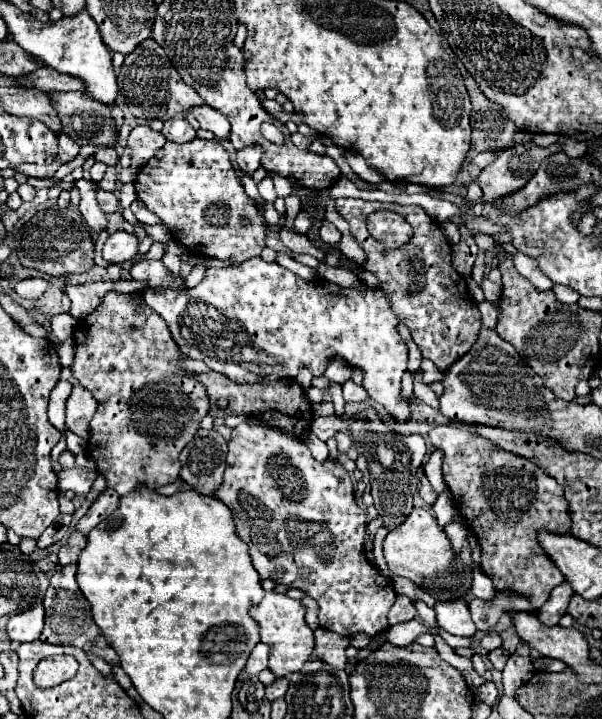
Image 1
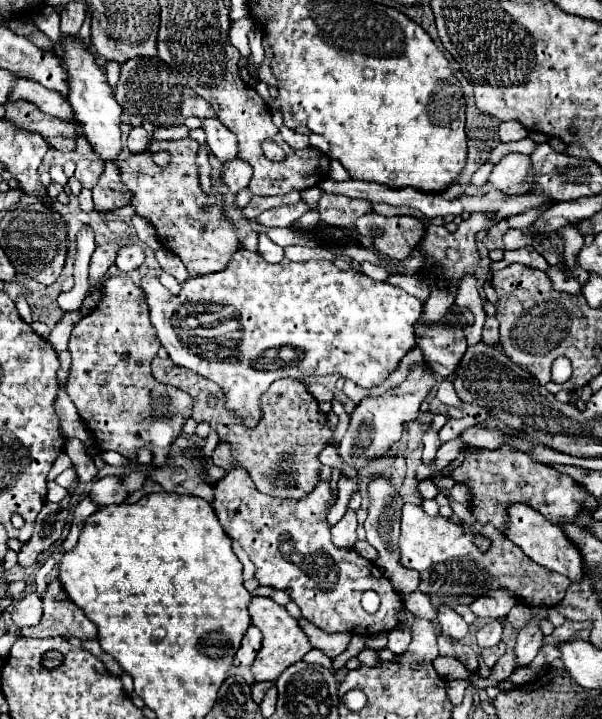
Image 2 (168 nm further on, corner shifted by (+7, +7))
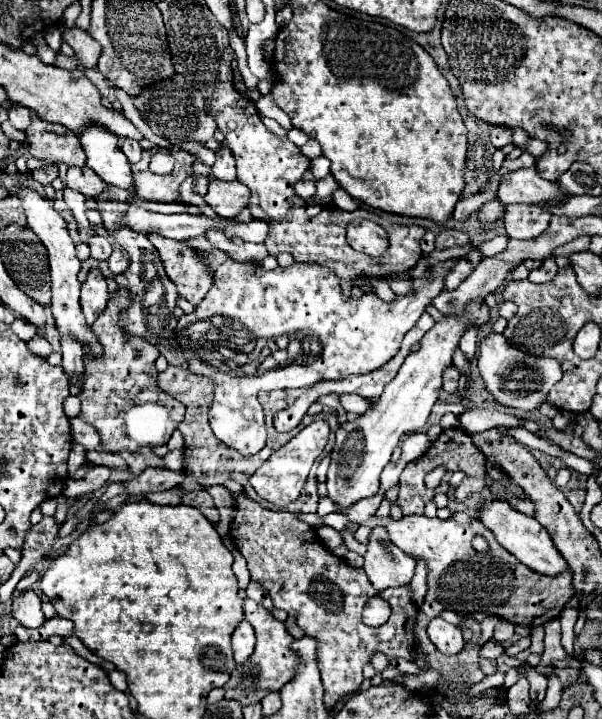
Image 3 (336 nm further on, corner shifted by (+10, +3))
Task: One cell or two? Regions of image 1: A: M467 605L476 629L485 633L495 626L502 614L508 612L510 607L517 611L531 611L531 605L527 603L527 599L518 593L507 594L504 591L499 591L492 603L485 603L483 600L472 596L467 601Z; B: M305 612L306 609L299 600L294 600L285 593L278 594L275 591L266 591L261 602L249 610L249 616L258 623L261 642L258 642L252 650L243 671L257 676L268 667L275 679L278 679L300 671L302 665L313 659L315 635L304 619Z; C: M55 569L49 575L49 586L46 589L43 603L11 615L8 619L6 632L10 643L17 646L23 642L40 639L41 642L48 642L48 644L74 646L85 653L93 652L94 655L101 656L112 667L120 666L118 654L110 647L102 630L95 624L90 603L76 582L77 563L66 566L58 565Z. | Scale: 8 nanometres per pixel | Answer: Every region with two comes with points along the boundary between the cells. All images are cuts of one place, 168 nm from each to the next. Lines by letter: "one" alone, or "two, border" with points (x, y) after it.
A: one
B: two, border (261, 641), (268, 647), (267, 666)
C: two, border (43, 603), (44, 624), (39, 634), (40, 638)

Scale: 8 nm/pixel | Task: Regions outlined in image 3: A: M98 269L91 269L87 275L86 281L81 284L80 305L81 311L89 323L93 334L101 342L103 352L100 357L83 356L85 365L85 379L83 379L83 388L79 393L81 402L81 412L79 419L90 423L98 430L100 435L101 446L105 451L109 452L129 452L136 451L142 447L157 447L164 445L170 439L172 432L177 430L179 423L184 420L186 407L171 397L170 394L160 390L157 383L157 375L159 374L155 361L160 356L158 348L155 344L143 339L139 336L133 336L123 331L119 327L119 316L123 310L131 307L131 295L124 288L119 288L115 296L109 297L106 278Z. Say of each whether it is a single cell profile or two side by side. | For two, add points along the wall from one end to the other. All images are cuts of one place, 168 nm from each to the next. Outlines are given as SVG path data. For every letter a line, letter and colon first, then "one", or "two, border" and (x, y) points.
A: two, border (110, 297), (107, 300), (106, 306), (91, 326)

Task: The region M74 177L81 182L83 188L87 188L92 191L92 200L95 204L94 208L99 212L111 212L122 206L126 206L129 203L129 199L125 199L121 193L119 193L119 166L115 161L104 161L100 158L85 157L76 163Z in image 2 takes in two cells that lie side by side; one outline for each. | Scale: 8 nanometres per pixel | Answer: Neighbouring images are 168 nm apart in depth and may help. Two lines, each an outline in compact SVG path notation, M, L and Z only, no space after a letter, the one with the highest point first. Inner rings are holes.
M96 156L85 157L77 162L76 166L74 177L81 182L83 188L90 190L99 182L100 175L103 174L105 161Z
M105 161L103 174L100 175L99 182L96 183L92 191L94 208L99 212L111 212L129 203L119 193L119 166L115 161Z

